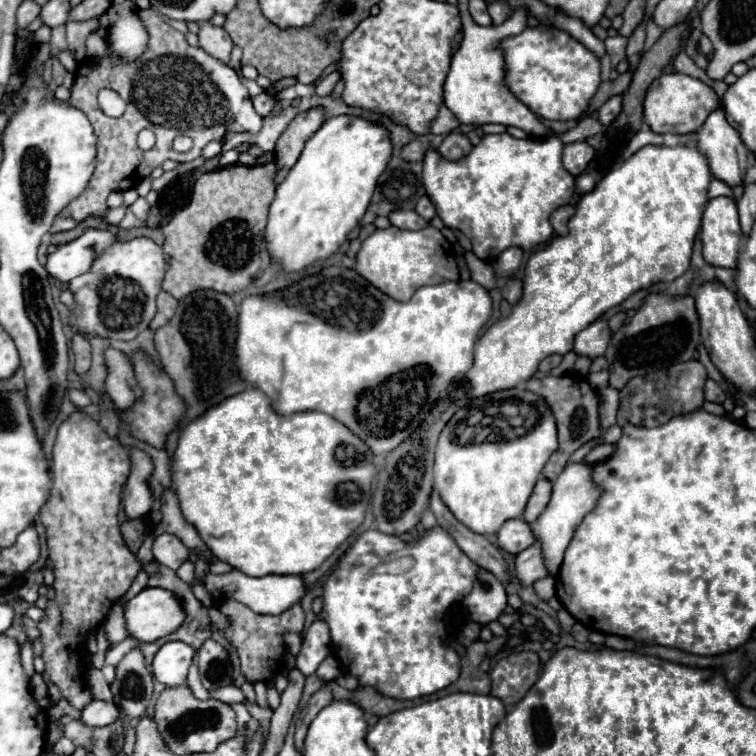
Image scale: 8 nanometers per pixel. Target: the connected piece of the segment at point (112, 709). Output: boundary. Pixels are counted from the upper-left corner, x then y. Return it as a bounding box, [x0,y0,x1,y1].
[80,699,120,727]

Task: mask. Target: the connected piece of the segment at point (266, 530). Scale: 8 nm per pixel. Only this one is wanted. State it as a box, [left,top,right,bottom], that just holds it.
[172,387,376,577]

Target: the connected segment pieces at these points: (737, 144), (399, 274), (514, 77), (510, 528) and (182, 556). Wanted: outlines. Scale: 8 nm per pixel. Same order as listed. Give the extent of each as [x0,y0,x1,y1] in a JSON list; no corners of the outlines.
[[696,109,748,187],[356,225,460,301],[502,27,600,119],[498,519,536,553],[152,533,192,571]]

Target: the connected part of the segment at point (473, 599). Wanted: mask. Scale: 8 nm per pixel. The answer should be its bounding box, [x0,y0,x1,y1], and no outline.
[464,569,508,625]

